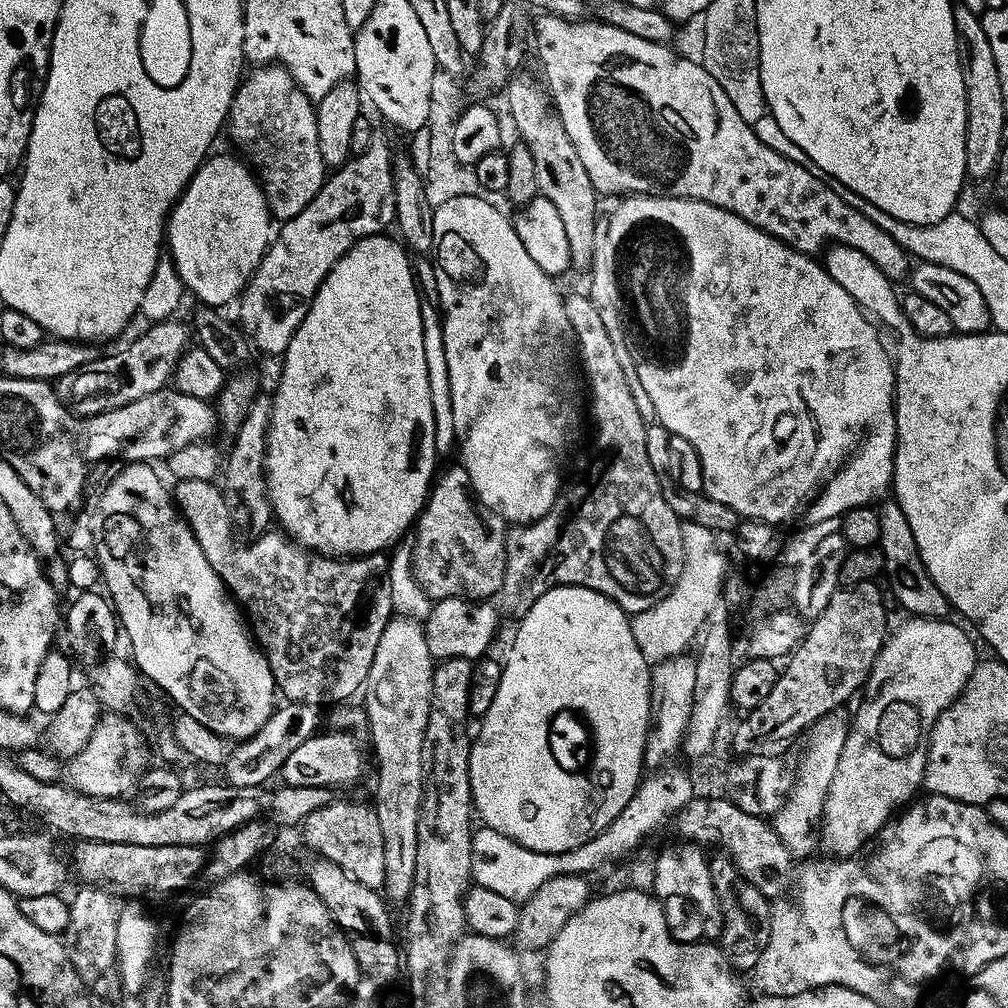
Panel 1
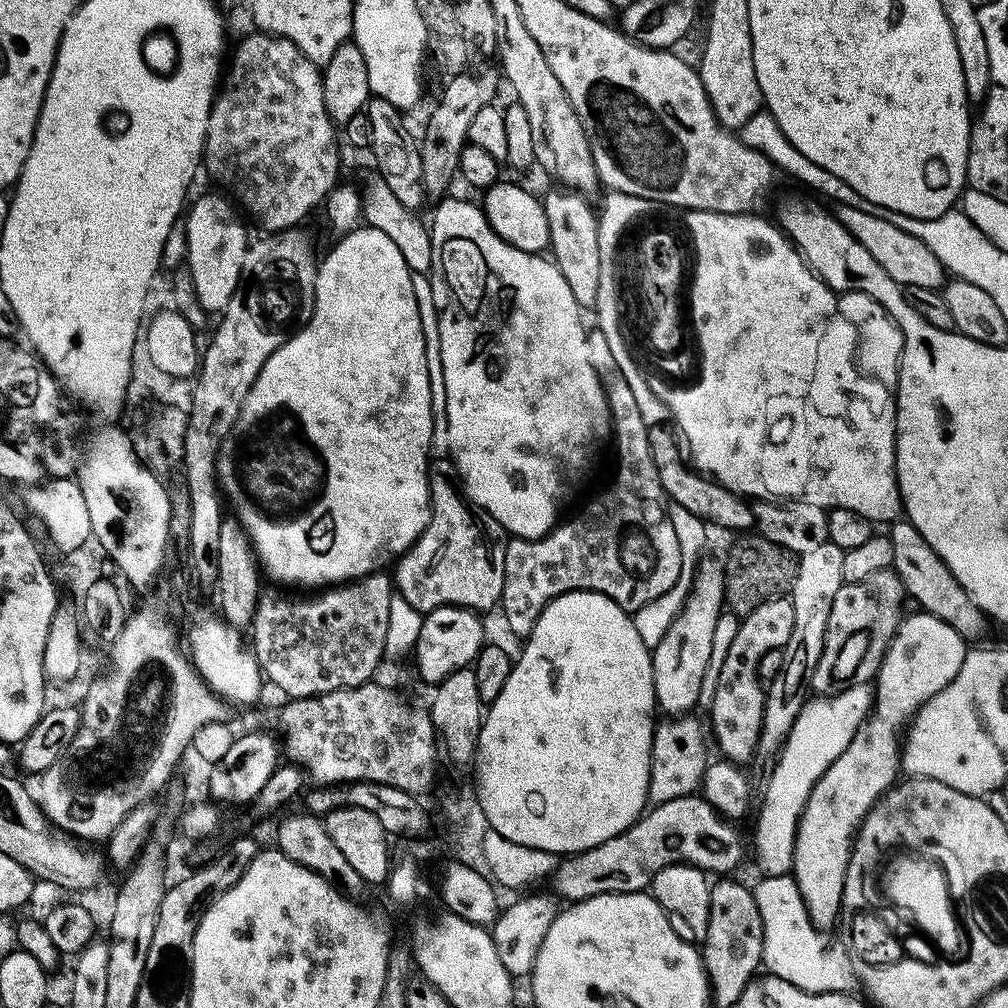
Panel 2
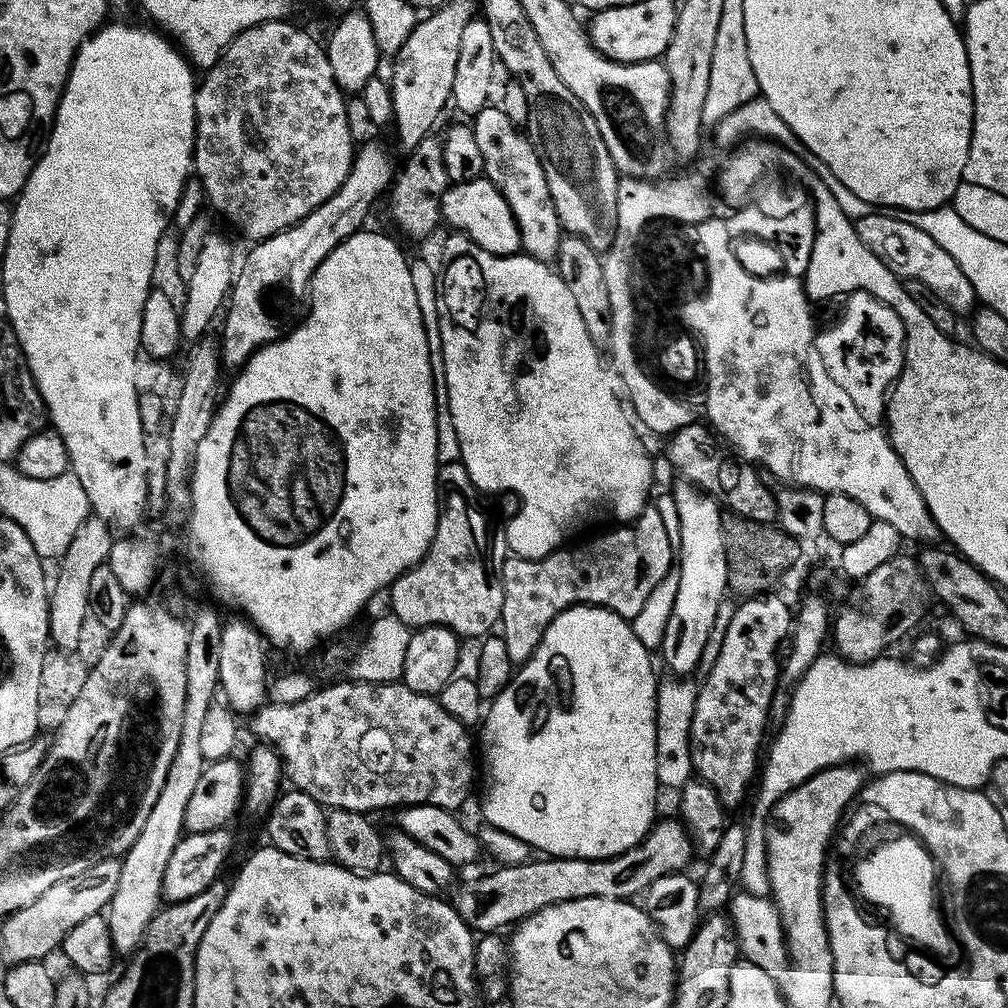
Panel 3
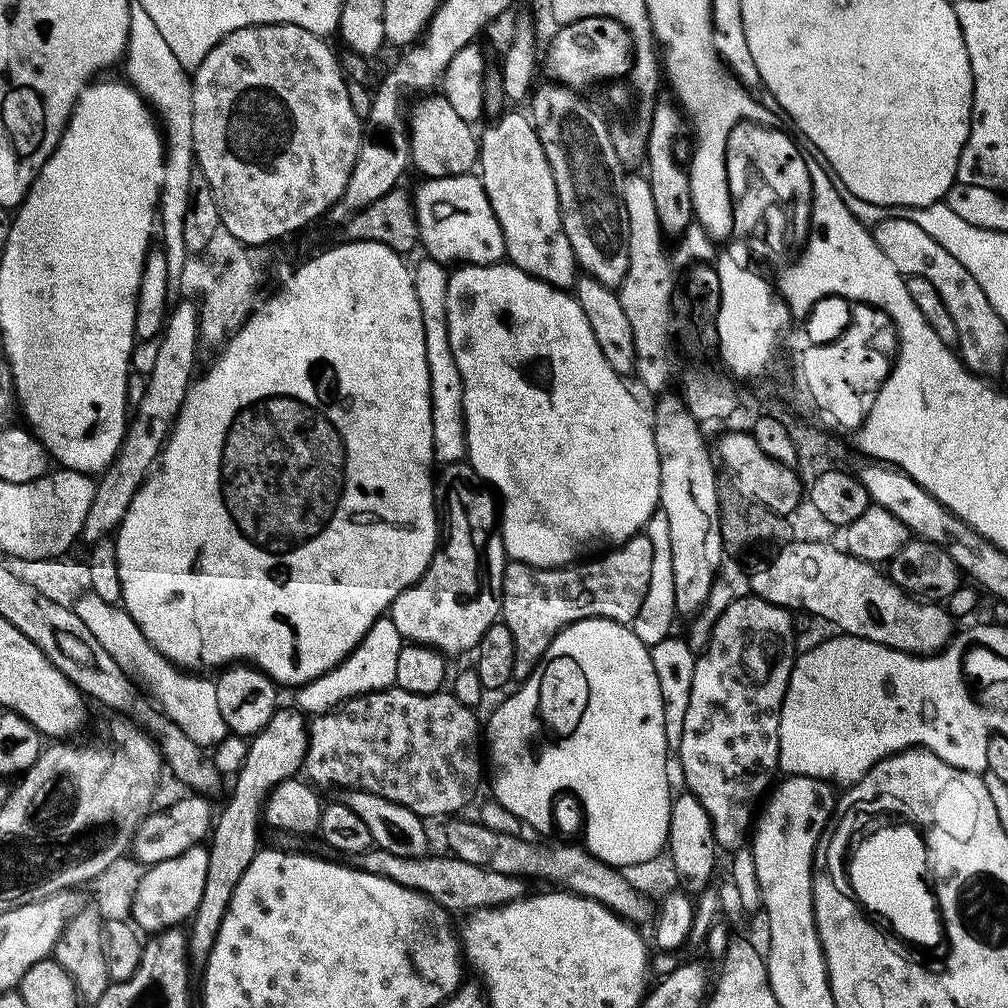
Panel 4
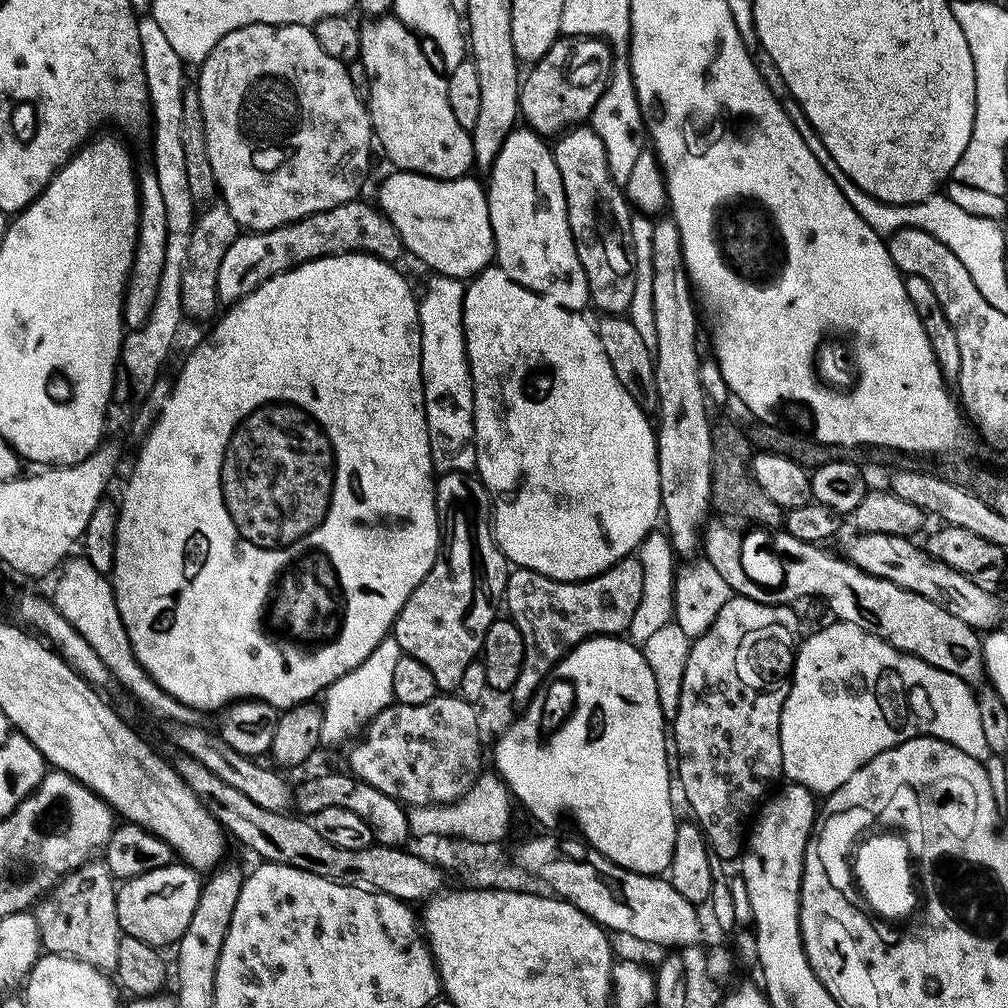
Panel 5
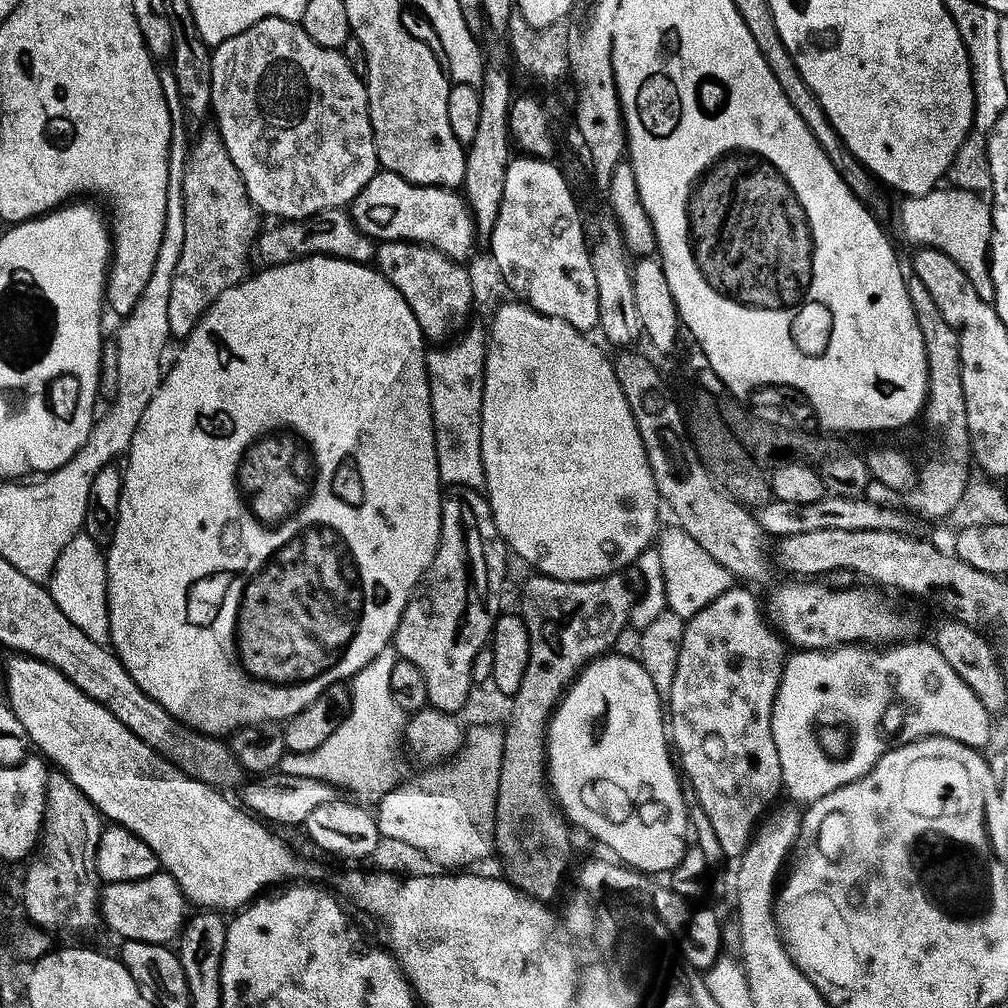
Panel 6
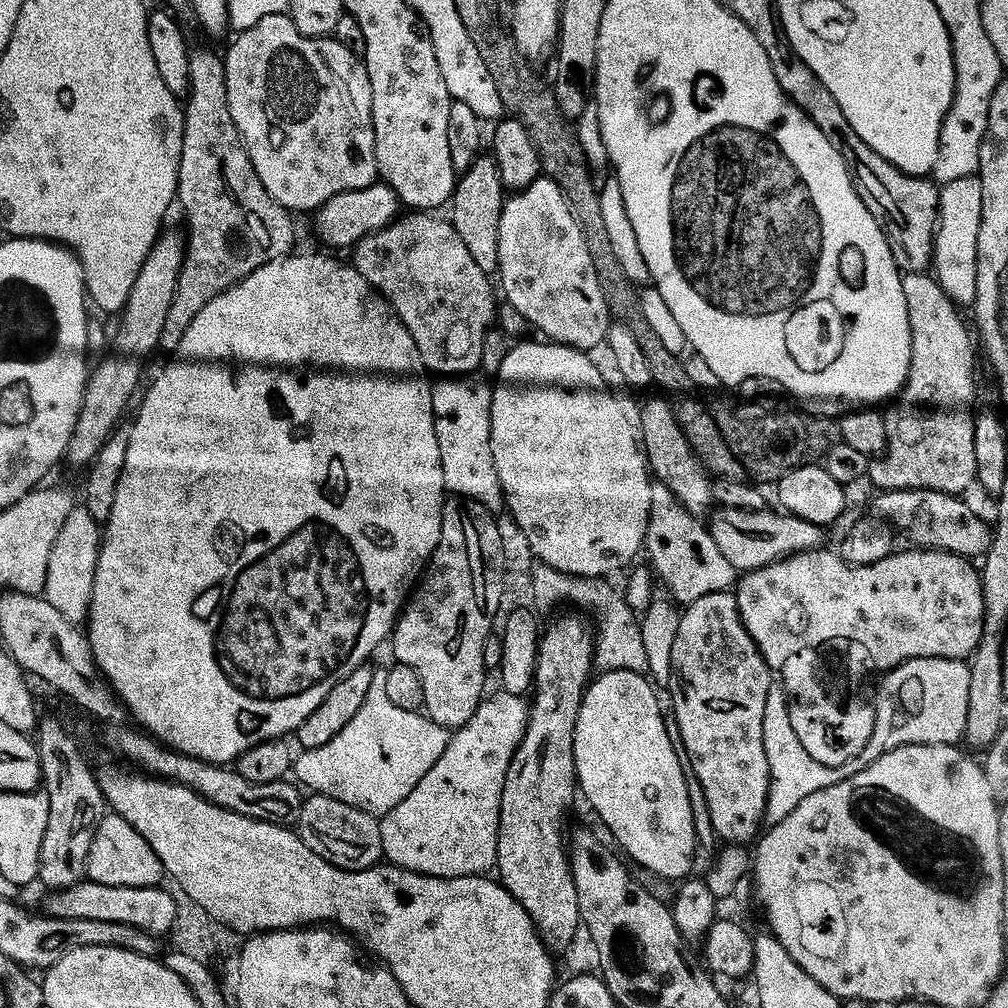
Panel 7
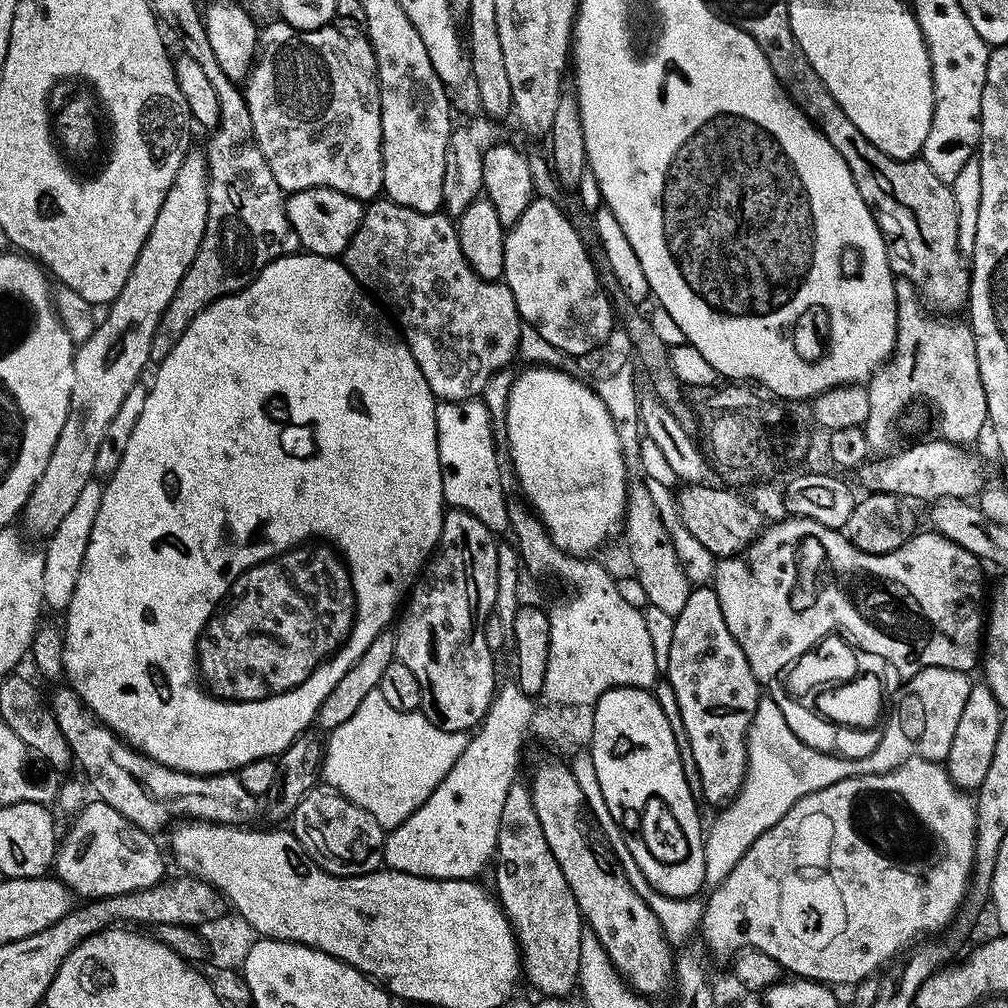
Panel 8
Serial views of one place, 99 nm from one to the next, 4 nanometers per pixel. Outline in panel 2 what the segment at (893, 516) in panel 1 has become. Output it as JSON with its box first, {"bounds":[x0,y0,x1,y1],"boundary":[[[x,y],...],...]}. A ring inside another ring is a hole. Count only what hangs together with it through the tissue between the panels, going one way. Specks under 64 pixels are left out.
{"bounds":[890,518,990,642],"boundary":[[[907,518],[897,519],[891,528],[890,539],[894,546],[892,568],[898,574],[905,593],[911,599],[913,596],[923,611],[954,626],[954,630],[958,630],[958,634],[963,636],[965,641],[973,642],[972,640],[978,639],[990,627],[990,621],[984,611],[972,601],[968,591],[956,581],[954,574],[950,574],[942,558],[938,558],[936,551],[925,542],[922,534],[918,534],[918,530]]]}

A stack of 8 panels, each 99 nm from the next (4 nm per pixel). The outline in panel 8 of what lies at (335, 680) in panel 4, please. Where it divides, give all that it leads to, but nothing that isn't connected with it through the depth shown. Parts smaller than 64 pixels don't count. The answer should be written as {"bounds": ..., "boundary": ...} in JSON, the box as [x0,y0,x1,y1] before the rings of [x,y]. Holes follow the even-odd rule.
{"bounds":[322,690,470,830],"boundary":[[[377,690],[366,694],[362,706],[342,726],[331,729],[332,736],[323,745],[322,780],[327,787],[340,792],[347,800],[354,802],[362,810],[366,810],[386,830],[398,827],[450,774],[450,766],[458,762],[462,750],[466,750],[470,736],[468,732],[451,732],[434,726],[425,718],[423,711],[403,712],[394,710],[386,698]]]}

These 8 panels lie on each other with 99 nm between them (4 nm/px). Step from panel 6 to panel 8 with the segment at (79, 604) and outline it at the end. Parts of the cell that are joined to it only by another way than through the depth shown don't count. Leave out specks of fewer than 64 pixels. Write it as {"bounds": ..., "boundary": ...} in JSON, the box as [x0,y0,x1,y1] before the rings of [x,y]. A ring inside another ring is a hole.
{"bounds":[42,483,103,609],"boundary":[[[99,483],[87,484],[74,507],[62,518],[58,530],[47,537],[43,545],[44,569],[42,570],[42,594],[49,609],[67,609],[70,598],[74,598],[74,586],[78,586],[78,574],[82,570],[82,558],[86,558],[86,546],[90,542],[90,530],[94,530],[94,518],[98,518],[98,506],[102,502],[103,487]]]}

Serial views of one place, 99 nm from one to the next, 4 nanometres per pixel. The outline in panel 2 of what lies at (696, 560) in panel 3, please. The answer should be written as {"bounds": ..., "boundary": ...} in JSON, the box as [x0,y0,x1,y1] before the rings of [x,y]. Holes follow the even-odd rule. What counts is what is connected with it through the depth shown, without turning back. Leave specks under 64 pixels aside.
{"bounds":[651,564,726,718],"boundary":[[[712,564],[704,566],[696,572],[688,597],[664,638],[651,651],[657,707],[672,718],[691,713],[699,703],[702,678],[712,655],[714,632],[726,608],[723,571]]]}

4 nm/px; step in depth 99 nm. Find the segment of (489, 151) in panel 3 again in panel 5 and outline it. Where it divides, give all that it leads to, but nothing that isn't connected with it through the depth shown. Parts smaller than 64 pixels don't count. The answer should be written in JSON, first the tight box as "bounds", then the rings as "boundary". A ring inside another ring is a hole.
{"bounds":[486,127,590,313],"boundary":[[[517,127],[502,142],[502,150],[492,163],[486,191],[496,243],[494,264],[518,286],[550,298],[566,310],[583,313],[590,304],[586,270],[578,262],[578,250],[570,234],[562,178],[552,148],[544,144],[545,137],[531,128]]]}

